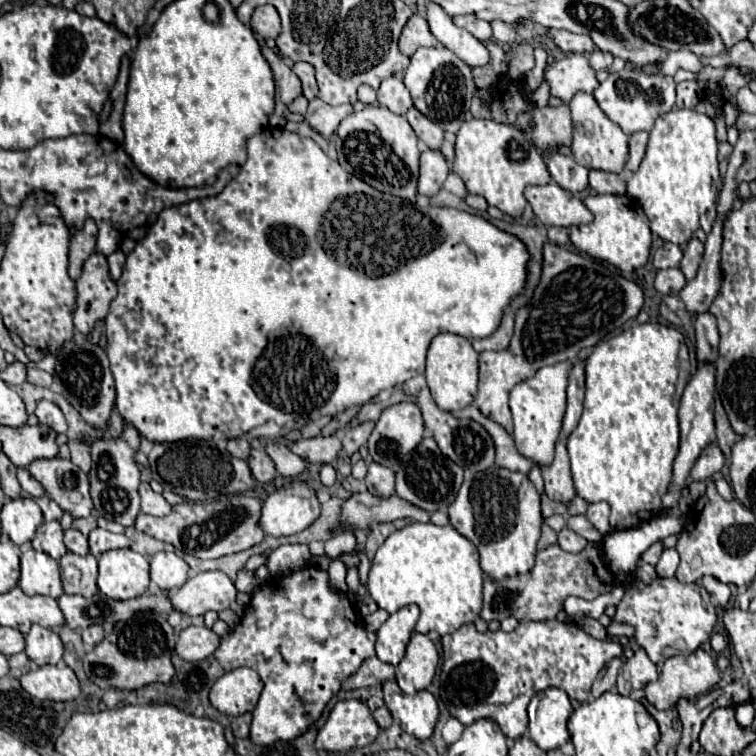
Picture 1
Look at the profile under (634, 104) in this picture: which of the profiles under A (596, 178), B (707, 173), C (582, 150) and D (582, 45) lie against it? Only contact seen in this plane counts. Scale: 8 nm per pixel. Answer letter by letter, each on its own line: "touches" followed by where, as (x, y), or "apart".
A: apart
B: touches (659, 116)
C: touches (608, 116)
D: apart

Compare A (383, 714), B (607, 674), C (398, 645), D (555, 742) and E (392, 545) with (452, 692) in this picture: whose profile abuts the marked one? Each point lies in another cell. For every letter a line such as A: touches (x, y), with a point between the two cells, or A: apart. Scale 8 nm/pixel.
A: apart
B: touches (599, 672)
C: apart
D: touches (539, 692)
E: touches (456, 629)

